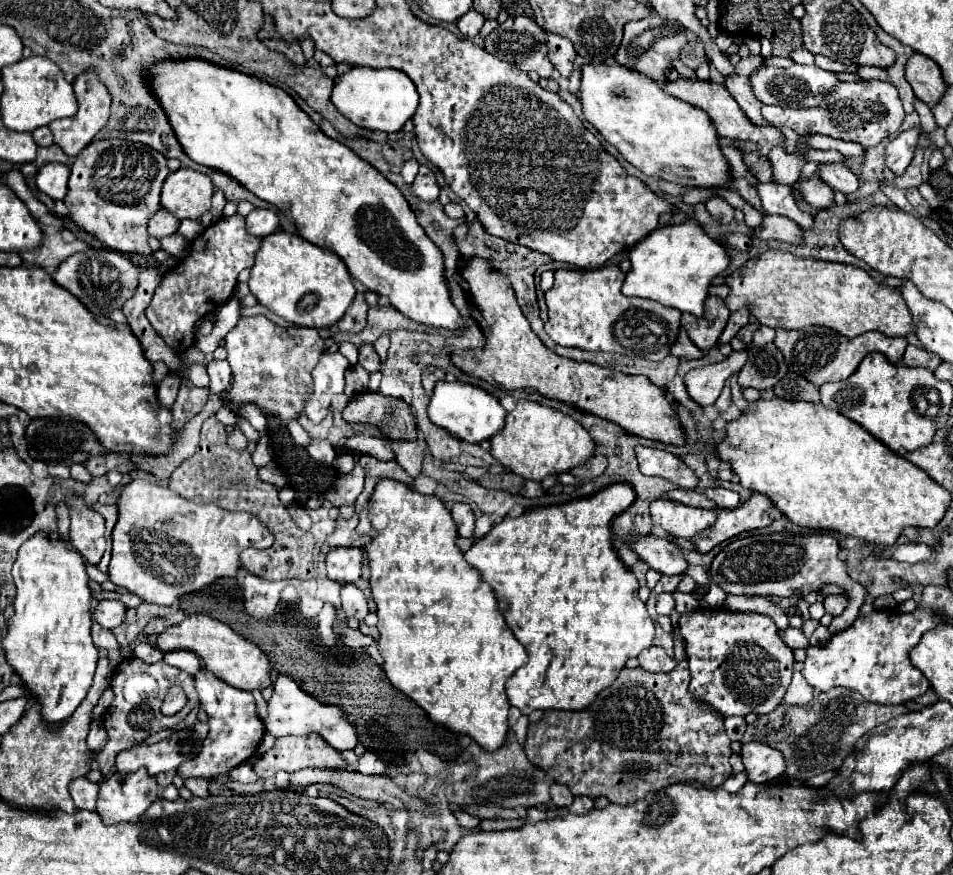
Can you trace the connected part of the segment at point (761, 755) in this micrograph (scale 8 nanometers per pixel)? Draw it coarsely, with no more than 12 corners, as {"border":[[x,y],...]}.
{"border":[[742,744],[748,778],[772,782],[786,770],[784,756],[766,744]]}

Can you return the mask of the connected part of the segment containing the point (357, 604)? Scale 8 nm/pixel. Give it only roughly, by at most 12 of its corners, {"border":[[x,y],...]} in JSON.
{"border":[[356,584],[342,588],[342,612],[356,620],[368,614],[368,600]]}

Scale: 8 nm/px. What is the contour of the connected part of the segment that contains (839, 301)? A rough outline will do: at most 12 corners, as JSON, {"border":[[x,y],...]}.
{"border":[[766,250],[728,278],[731,312],[846,338],[914,334],[862,268]]}

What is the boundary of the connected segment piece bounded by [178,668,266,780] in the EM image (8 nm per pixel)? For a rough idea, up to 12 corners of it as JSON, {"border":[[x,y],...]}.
{"border":[[194,676],[210,732],[182,780],[244,764],[266,730],[252,692]]}

